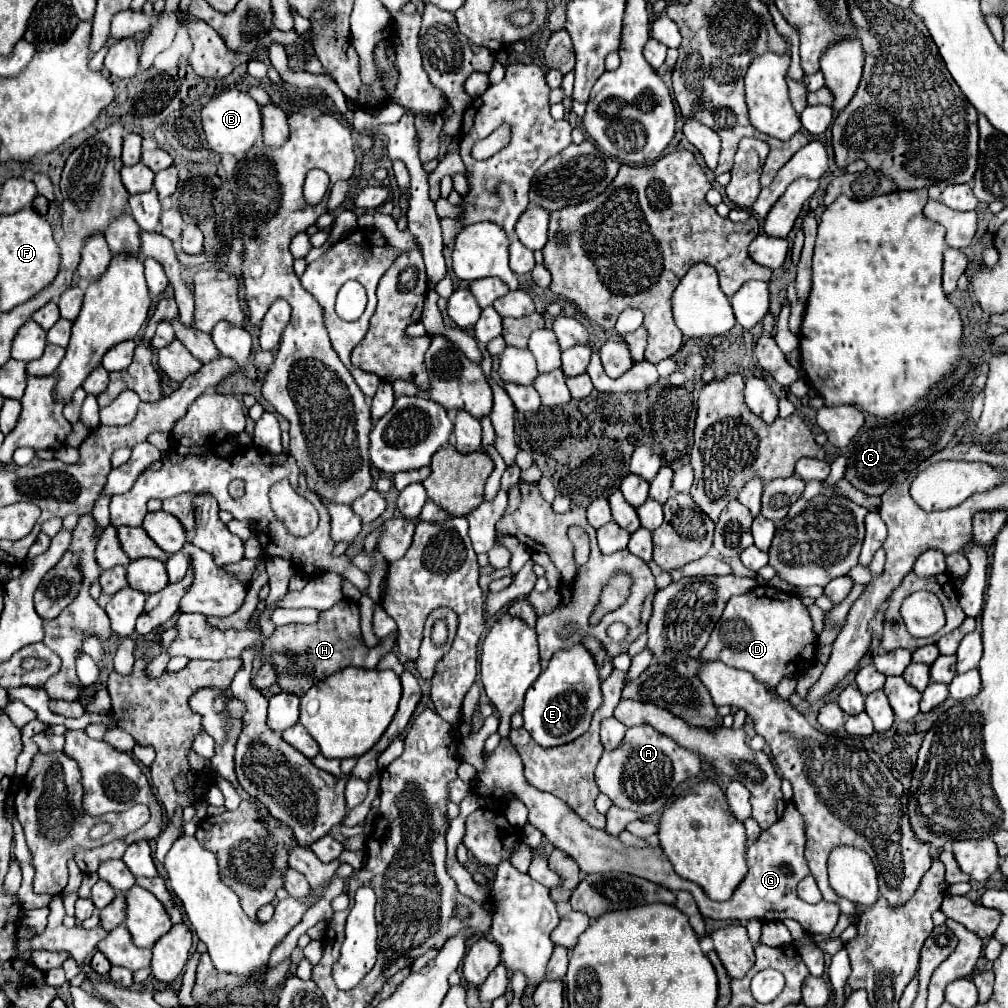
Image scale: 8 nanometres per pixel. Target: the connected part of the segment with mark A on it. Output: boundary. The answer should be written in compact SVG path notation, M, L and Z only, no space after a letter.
M637 726L627 730L619 748L603 752L595 770L595 782L615 806L639 812L641 816L651 816L669 802L677 784L699 774L699 764L697 752L675 744L675 740L651 726Z

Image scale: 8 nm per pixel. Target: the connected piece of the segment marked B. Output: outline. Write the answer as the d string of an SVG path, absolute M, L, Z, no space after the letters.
M225 90L219 96L211 98L201 110L203 130L209 142L209 148L217 154L233 154L243 156L255 144L257 136L261 134L261 112L259 104L241 90Z

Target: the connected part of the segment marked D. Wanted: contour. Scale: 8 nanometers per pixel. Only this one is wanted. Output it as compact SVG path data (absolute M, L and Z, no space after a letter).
M757 586L747 594L741 596L733 596L727 606L725 612L721 616L721 620L715 624L711 638L707 642L707 646L701 652L703 660L721 660L727 666L735 666L741 670L751 672L759 682L775 688L777 682L787 676L797 672L799 668L803 670L813 658L815 658L815 634L813 634L813 622L809 616L807 606L801 602L799 596L793 596L789 592L783 592L771 586Z

